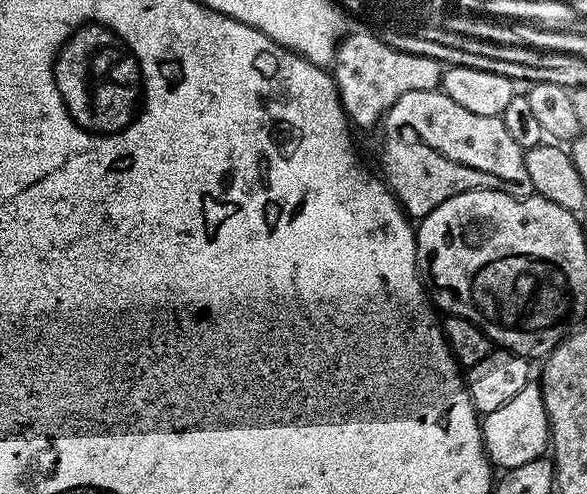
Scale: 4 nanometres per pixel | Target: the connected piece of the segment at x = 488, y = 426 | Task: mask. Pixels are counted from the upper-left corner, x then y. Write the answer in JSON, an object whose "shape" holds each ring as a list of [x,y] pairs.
{"shape":[[[529,382],[501,410],[493,410],[482,417],[483,445],[487,458],[496,469],[506,470],[533,462],[533,458],[544,455],[551,443],[551,431],[543,401],[543,389],[538,383]]]}

